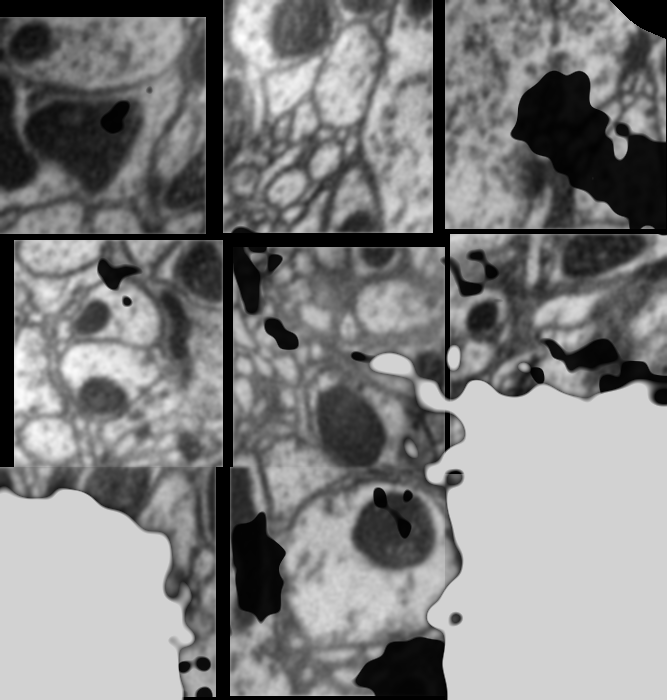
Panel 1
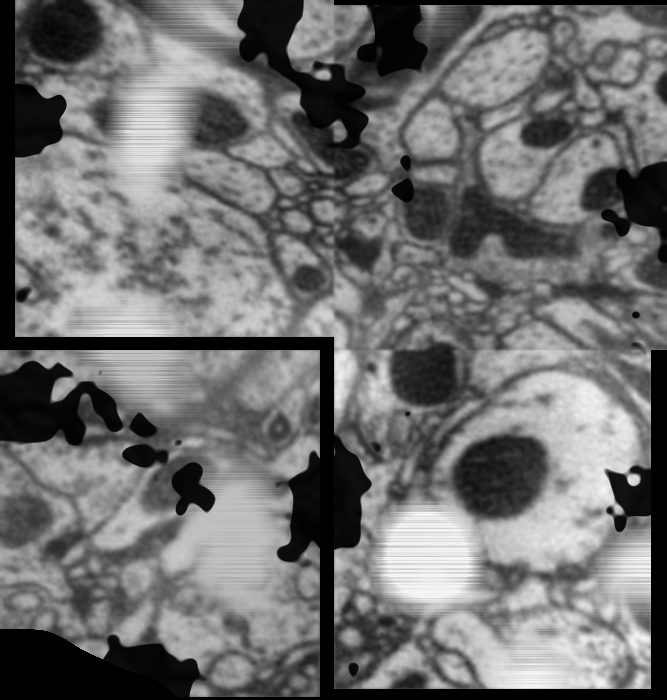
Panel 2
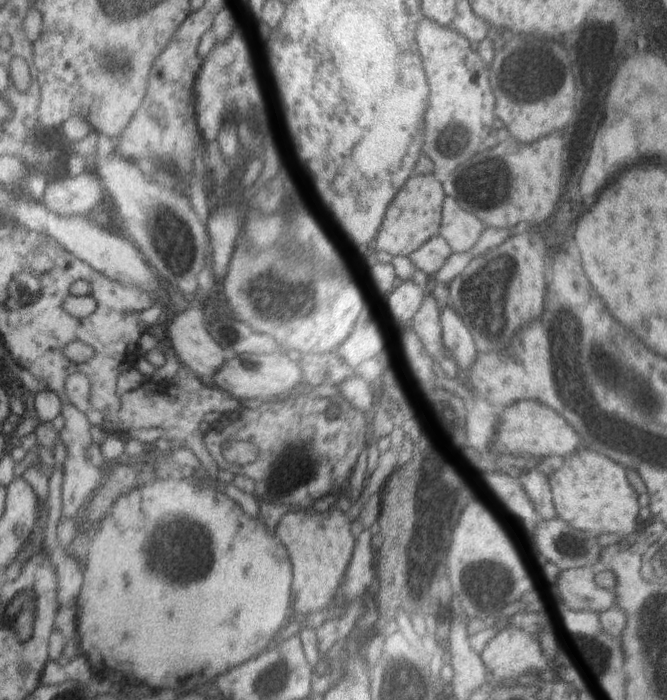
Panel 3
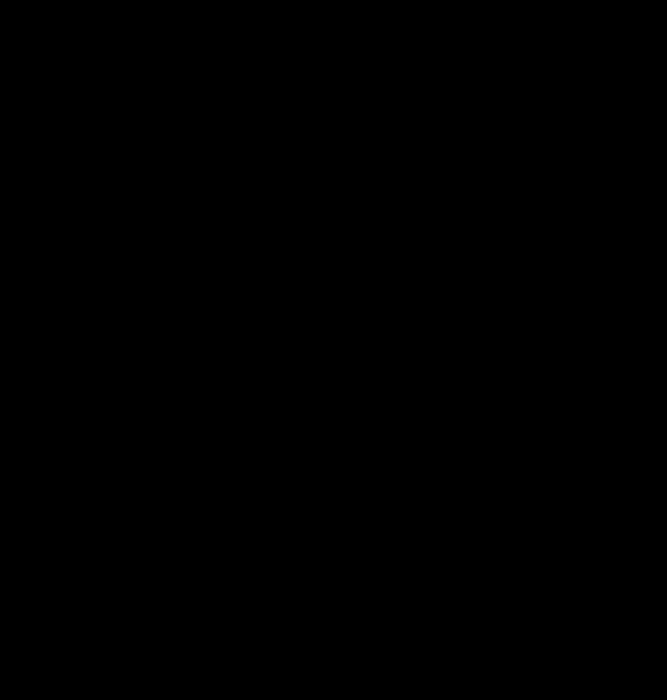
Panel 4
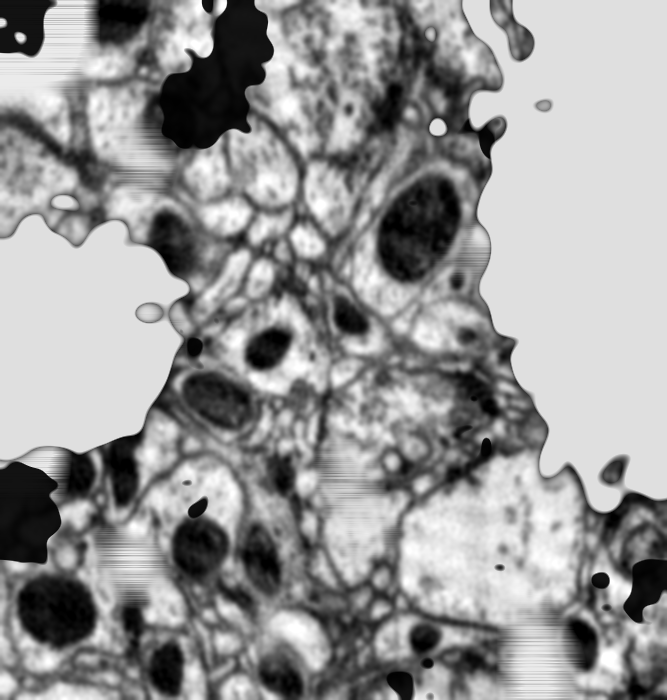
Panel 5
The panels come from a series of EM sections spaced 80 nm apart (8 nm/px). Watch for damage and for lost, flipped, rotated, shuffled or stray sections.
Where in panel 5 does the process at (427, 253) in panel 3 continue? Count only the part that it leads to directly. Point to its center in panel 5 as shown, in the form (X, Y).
(224, 219)

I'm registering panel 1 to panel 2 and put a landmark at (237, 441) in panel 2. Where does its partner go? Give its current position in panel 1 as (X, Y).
(522, 276)

